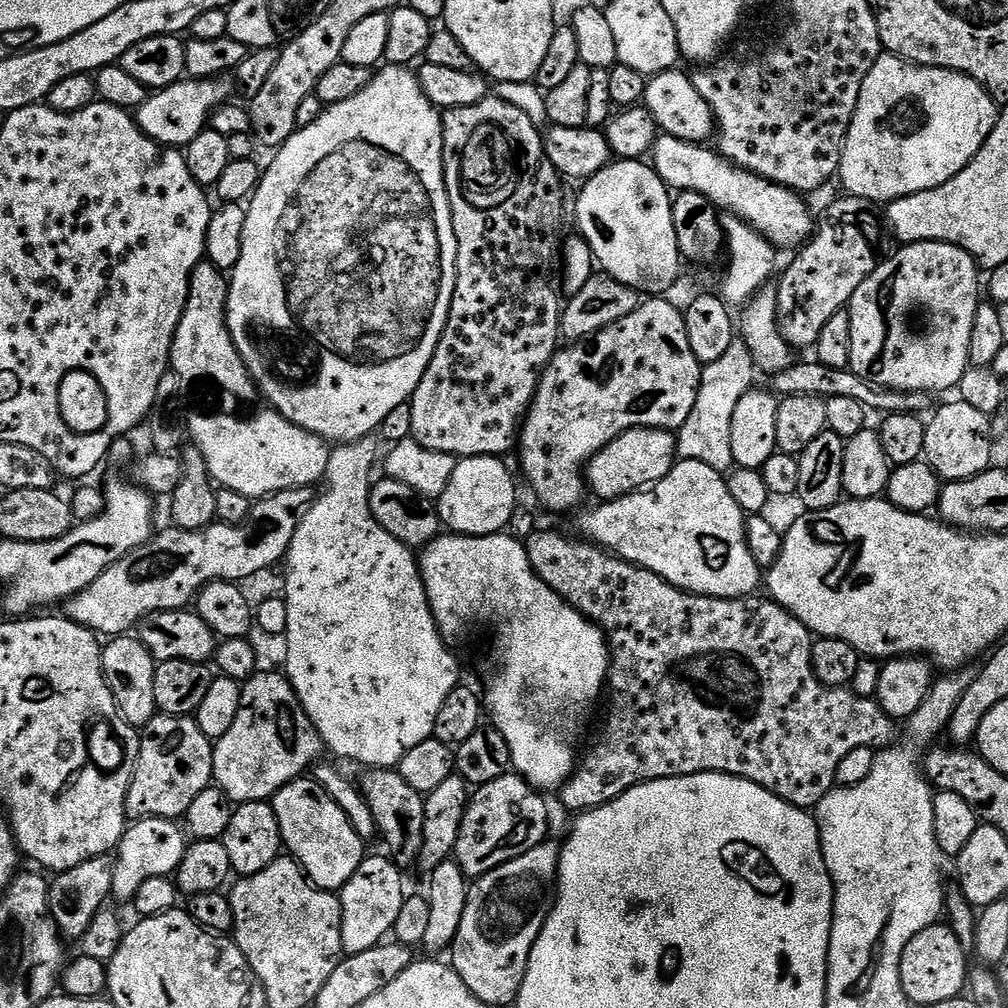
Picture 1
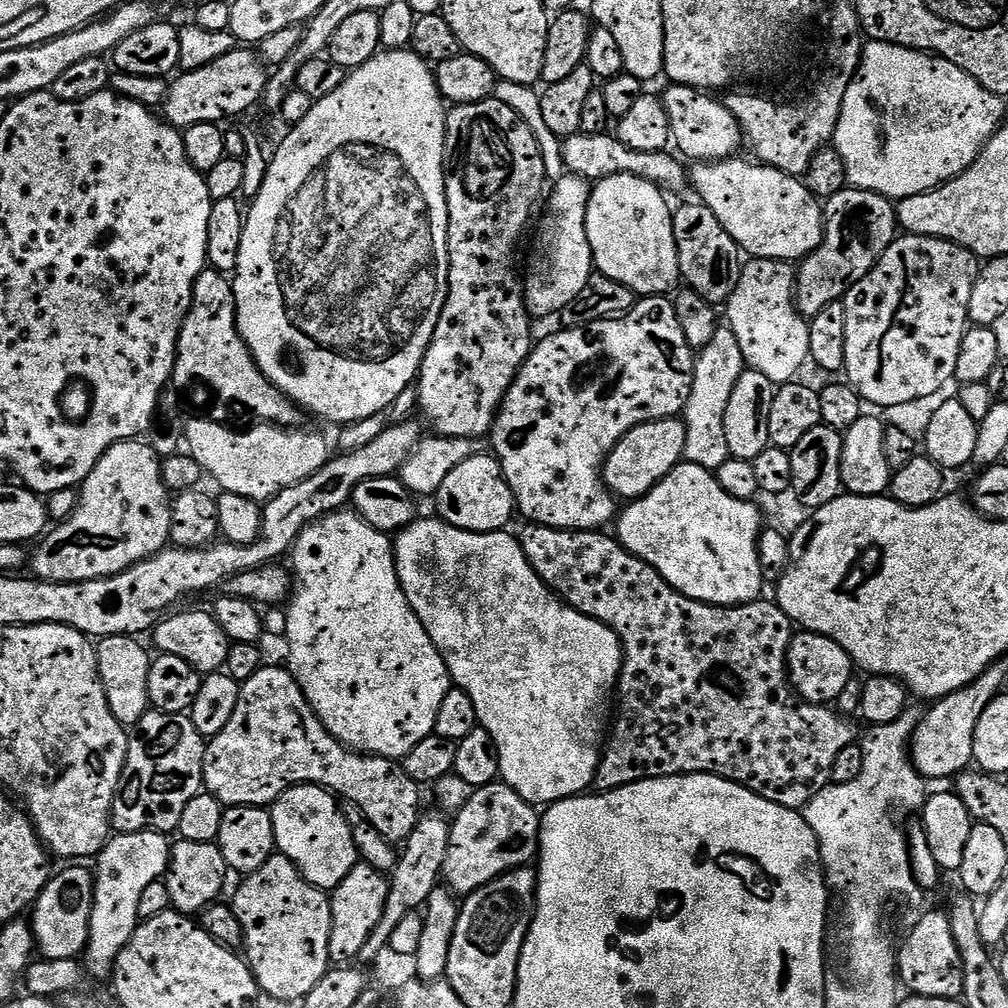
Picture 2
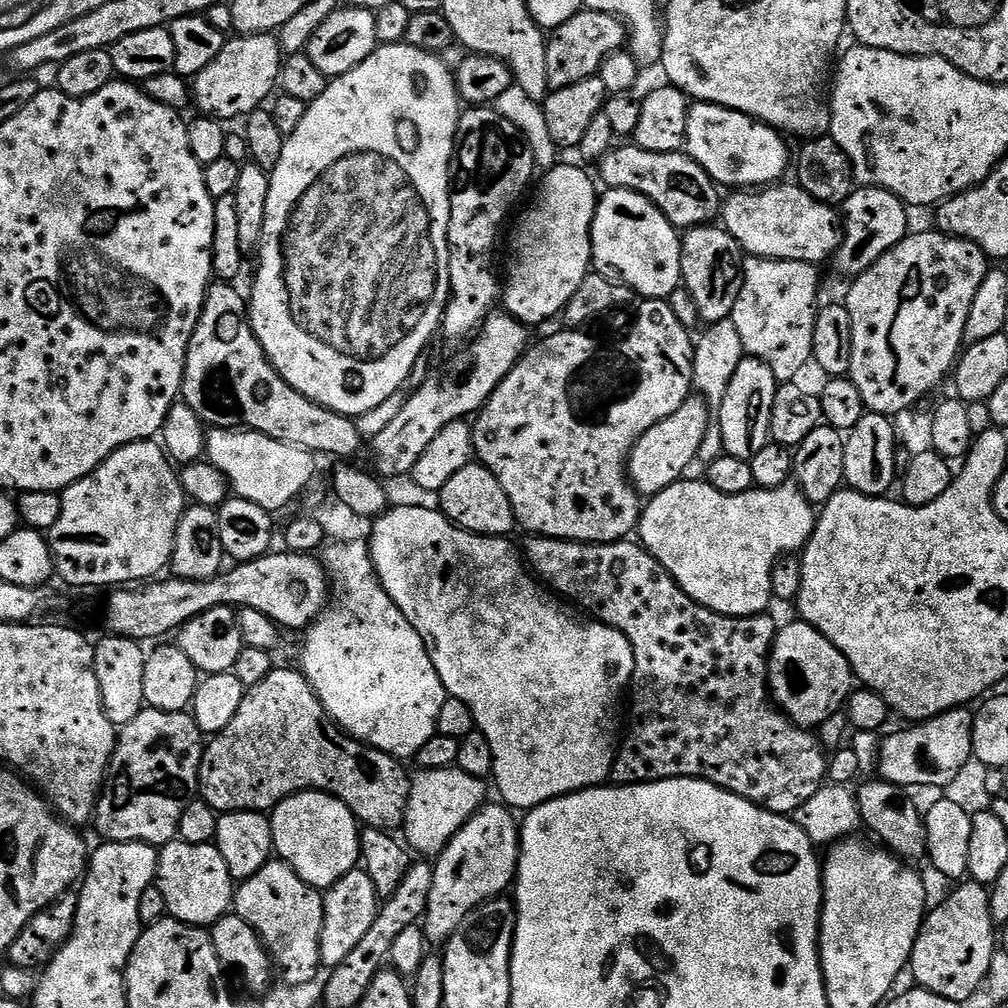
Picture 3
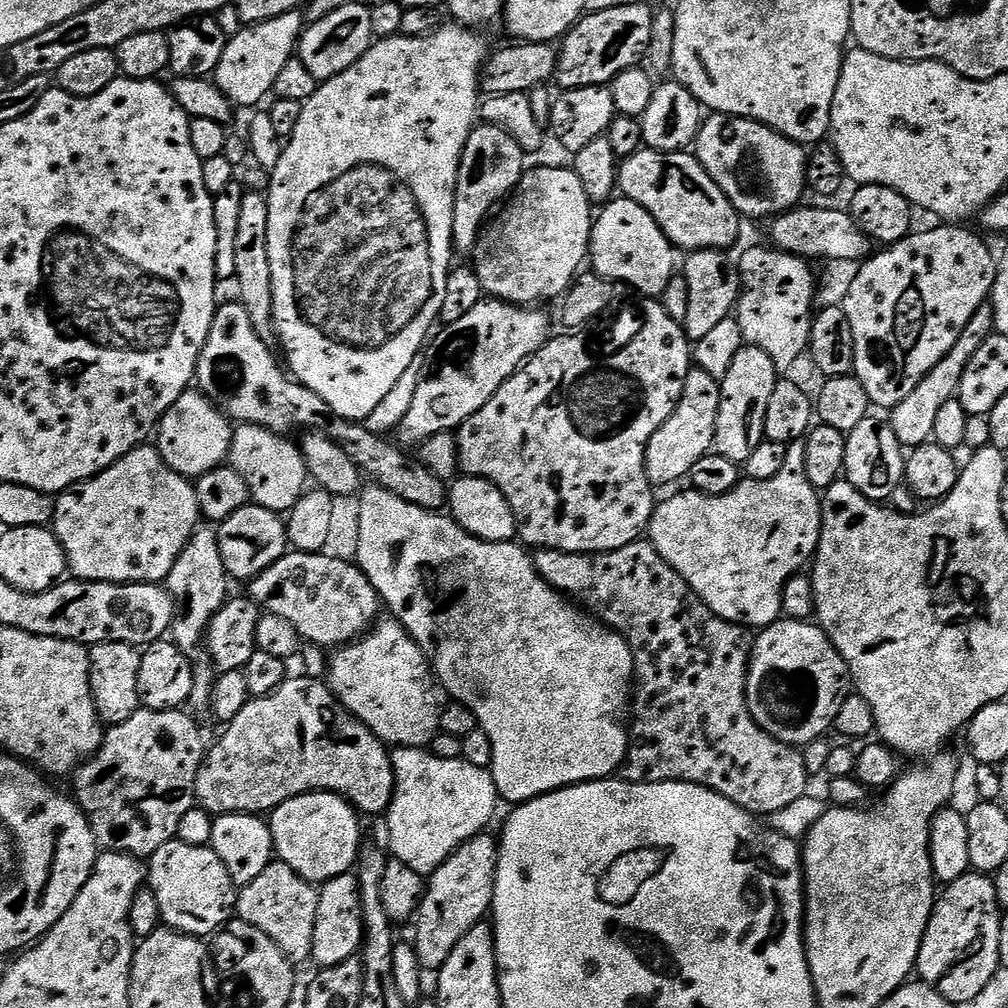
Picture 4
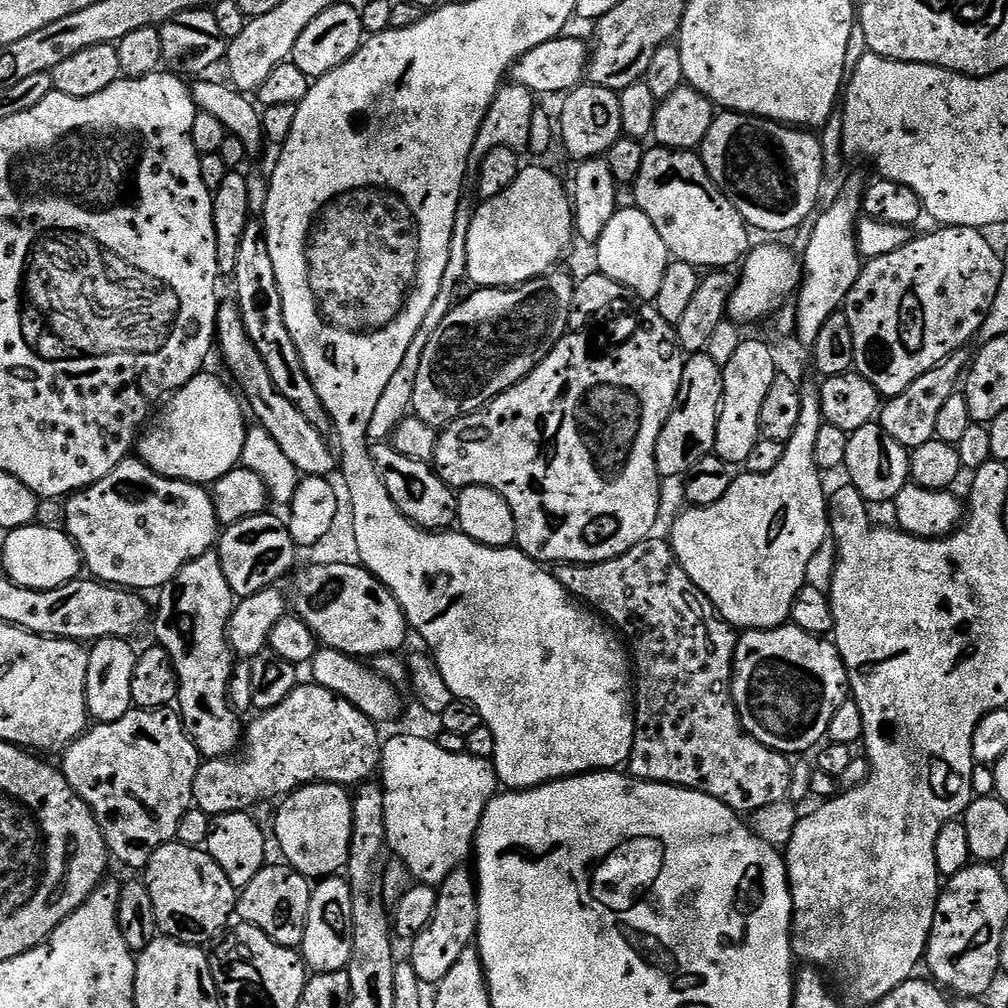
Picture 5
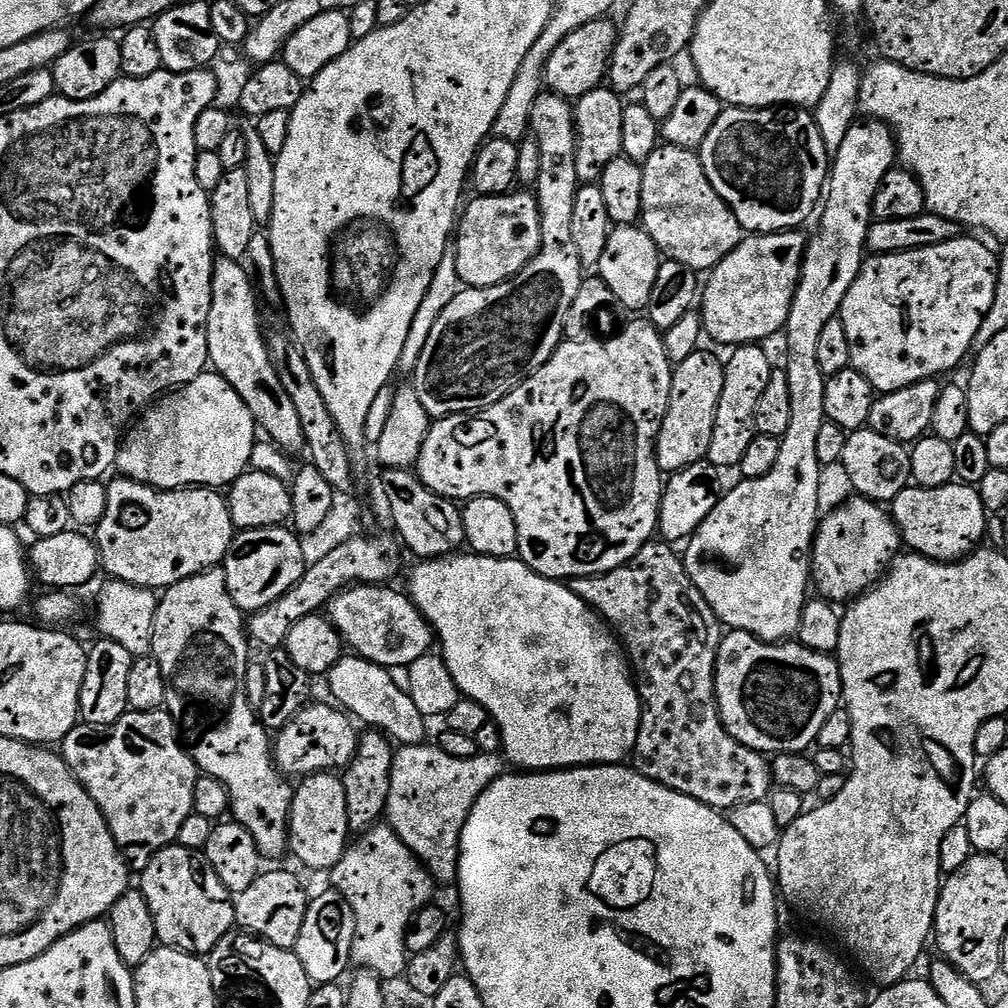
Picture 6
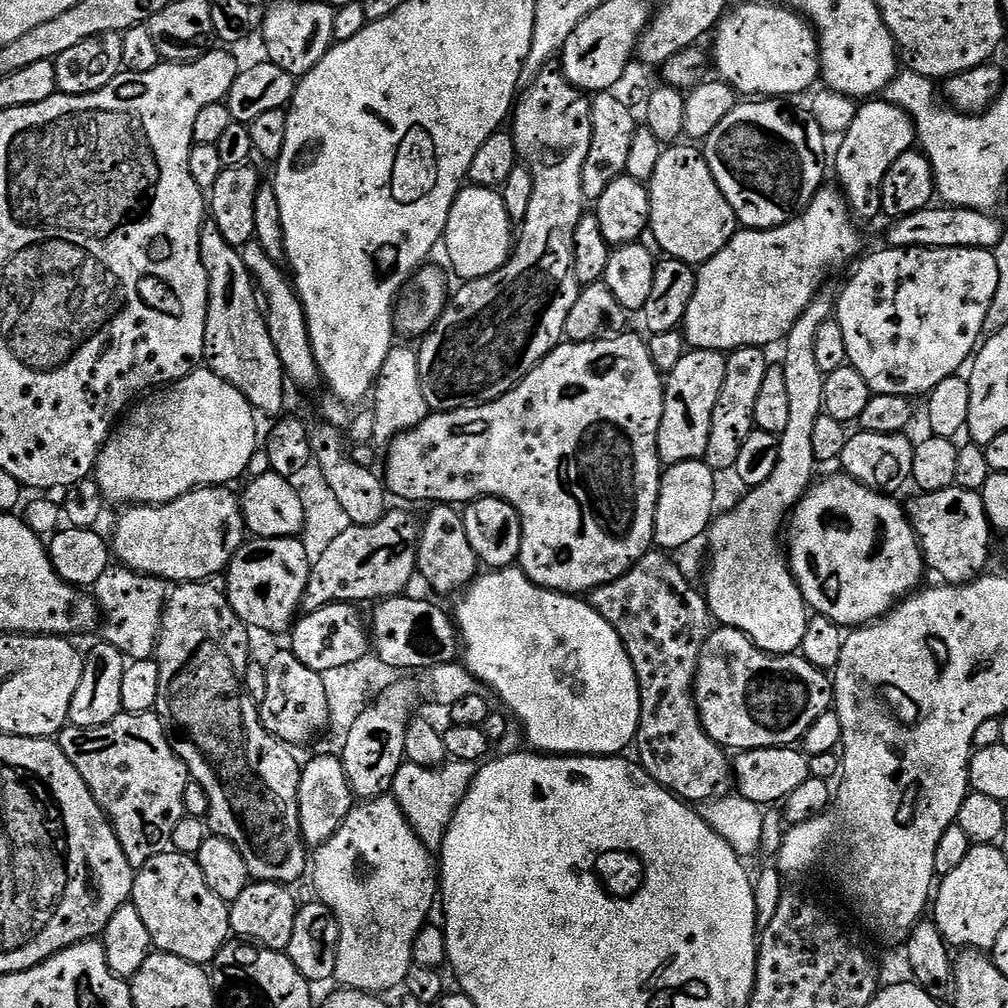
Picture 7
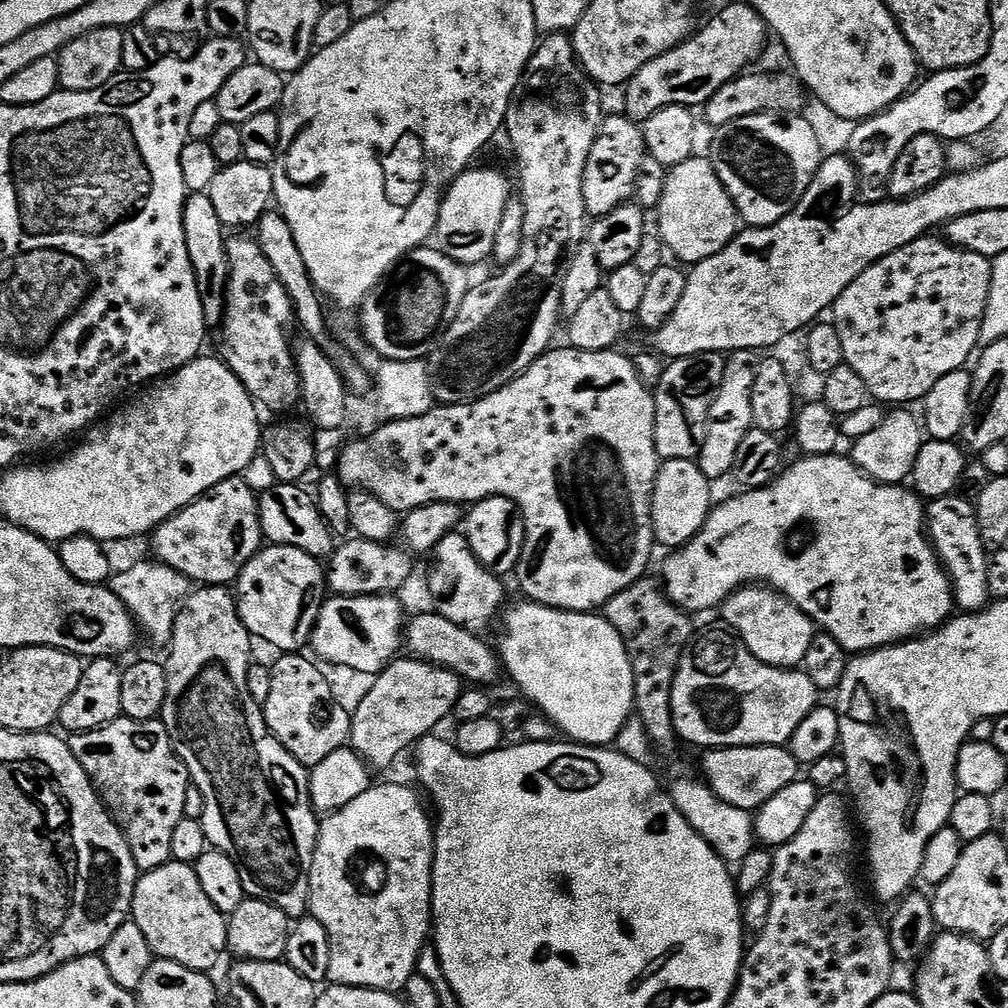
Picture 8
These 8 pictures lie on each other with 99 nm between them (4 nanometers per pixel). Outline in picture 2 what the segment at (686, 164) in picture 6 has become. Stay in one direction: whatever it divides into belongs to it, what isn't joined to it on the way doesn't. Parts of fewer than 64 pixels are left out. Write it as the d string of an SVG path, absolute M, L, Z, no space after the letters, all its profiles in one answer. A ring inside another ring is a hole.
M577 134L567 137L563 141L563 146L564 161L568 172L573 176L582 176L589 182L605 180L614 174L634 174L638 178L648 180L668 194L680 192L684 187L687 189L690 184L689 173L679 164L681 161L675 155L673 155L674 157L668 156L667 151L639 152L638 150L630 150L630 146L626 146L612 134L603 136Z

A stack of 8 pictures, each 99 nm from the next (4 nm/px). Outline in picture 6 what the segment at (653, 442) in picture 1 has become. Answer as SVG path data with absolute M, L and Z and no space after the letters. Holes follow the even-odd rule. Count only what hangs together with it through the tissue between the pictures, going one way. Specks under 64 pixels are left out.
M697 350L686 362L675 365L672 374L670 402L656 439L656 461L661 473L671 474L705 459L714 434L714 418L722 398L724 364L712 352Z

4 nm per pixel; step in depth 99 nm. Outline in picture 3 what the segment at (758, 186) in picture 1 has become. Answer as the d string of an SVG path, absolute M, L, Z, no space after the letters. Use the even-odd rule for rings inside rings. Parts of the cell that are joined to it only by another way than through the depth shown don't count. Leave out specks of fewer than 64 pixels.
M777 182L759 190L736 190L732 196L723 201L722 224L728 233L740 244L741 249L749 256L760 256L762 259L793 259L794 262L806 262L817 266L823 260L831 261L840 244L844 241L842 216L831 204L823 204L806 192L799 183Z

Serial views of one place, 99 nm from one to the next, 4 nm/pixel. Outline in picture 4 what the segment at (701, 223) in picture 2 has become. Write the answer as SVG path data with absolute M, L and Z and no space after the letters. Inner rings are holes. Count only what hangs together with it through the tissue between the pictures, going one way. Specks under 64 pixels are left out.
M707 248L701 252L687 253L686 259L682 264L682 274L686 278L686 290L690 290L690 306L686 309L686 318L682 321L684 325L684 333L688 336L689 341L697 342L705 337L718 322L723 319L731 317L734 309L737 307L737 301L742 293L742 281L740 269L735 259L728 257L731 256L727 251L719 248Z

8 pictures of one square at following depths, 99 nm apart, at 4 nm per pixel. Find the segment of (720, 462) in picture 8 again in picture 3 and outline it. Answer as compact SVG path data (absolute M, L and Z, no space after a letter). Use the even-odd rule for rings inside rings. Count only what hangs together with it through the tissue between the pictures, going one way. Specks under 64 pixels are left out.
M745 358L730 380L729 388L723 400L718 404L724 451L734 458L742 458L749 462L758 454L758 450L770 443L770 414L774 410L774 398L778 387L777 380L770 366L761 360Z

